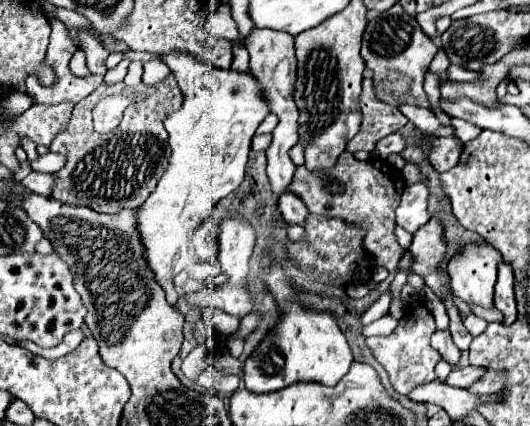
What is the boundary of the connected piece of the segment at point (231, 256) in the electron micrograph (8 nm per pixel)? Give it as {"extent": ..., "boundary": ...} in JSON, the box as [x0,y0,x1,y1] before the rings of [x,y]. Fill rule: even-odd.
{"extent":[183,217,255,319],"boundary":[[[231,217],[229,221],[221,221],[219,245],[221,245],[221,249],[219,249],[217,259],[219,259],[221,271],[227,275],[227,281],[219,287],[203,289],[203,291],[197,291],[197,293],[187,293],[183,297],[191,307],[195,307],[199,311],[221,309],[229,315],[235,315],[235,317],[243,319],[253,309],[253,303],[251,303],[251,297],[249,297],[249,291],[247,291],[247,273],[249,273],[249,257],[251,257],[253,245],[255,245],[255,229],[251,227],[249,221],[245,221],[241,217]]]}

